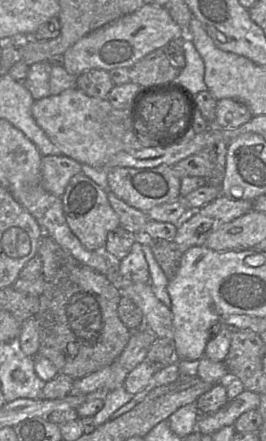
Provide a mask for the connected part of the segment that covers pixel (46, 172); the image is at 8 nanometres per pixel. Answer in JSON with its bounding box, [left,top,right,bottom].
[42,155,82,197]

